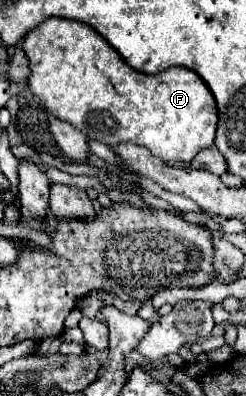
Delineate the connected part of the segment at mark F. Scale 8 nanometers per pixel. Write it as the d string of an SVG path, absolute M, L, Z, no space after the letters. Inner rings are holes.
M58 17L26 33L22 49L30 67L28 89L40 99L44 111L84 129L90 139L108 145L144 145L166 163L190 163L200 149L214 145L216 101L206 83L190 69L170 67L158 75L144 75L128 67L90 25ZM114 79L120 79L120 93ZM106 115L112 117L112 127L106 125Z

